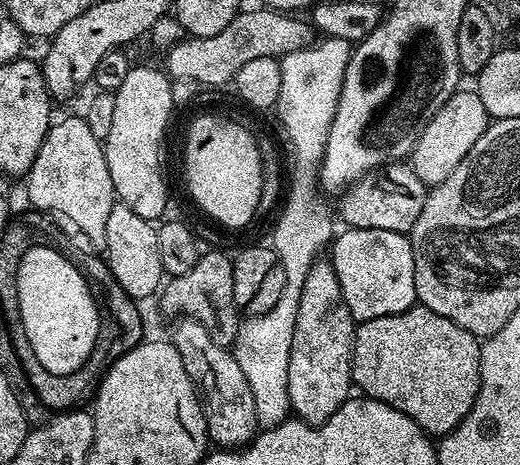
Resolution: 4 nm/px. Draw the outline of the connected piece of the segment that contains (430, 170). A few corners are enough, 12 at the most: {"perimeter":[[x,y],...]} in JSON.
{"perimeter":[[474,89],[437,108],[409,155],[424,186],[439,186],[489,125]]}

